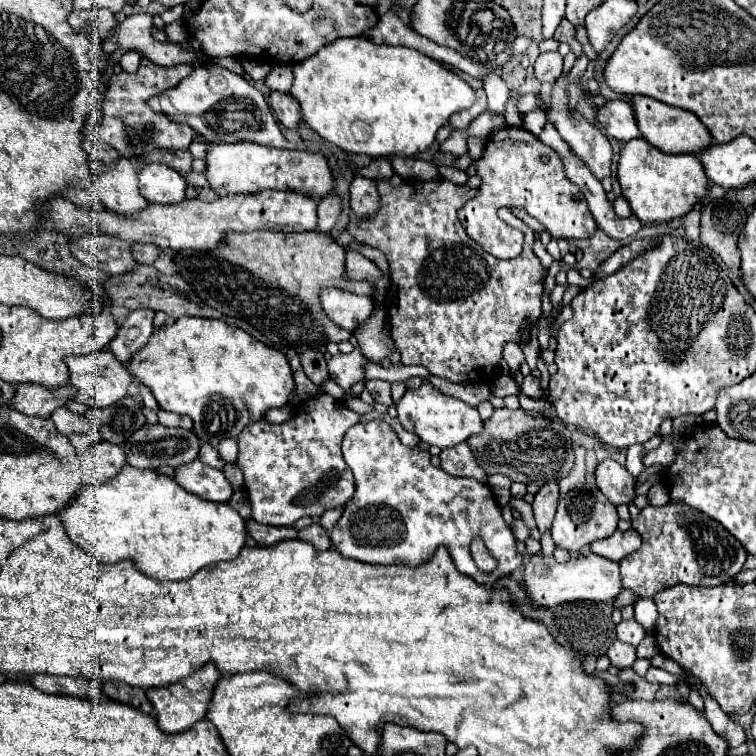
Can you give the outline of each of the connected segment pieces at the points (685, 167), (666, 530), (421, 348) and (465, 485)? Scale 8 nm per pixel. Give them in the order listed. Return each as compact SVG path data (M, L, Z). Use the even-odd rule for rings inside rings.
M637 138L623 146L617 176L623 188L623 196L631 204L633 214L643 224L683 218L709 192L707 176L703 174L703 166L695 154L665 154L645 142L645 138Z
M669 500L665 506L647 506L635 520L631 520L631 528L641 534L643 544L639 550L625 556L619 566L623 588L633 590L641 598L653 598L659 590L677 584L717 586L731 582L743 570L747 560L747 550L735 536L685 502Z
M379 180L377 182L377 188L379 188L379 194L381 194L381 210L367 218L367 220L351 220L349 224L349 232L353 234L355 242L359 244L367 244L367 246L373 246L373 248L379 248L387 260L389 260L389 268L391 268L391 302L393 304L399 304L399 312L397 314L389 314L389 320L391 320L391 336L395 340L395 346L399 348L401 352L401 362L403 364L421 364L425 366L431 374L435 376L441 376L449 382L493 382L495 376L497 376L497 366L501 362L501 352L503 352L503 346L507 342L519 342L521 340L521 332L527 324L531 322L537 322L541 318L541 292L543 292L543 282L545 282L545 276L547 276L547 268L543 268L543 264L539 262L539 258L535 256L533 252L533 230L524 223L521 219L517 218L507 207L502 207L498 210L498 216L510 226L520 229L524 236L523 252L513 258L513 260L497 260L493 258L491 254L487 254L479 244L475 244L463 230L459 218L457 218L457 210L471 198L475 198L477 194L477 188L467 188L467 186L457 186L449 180L435 180L435 182L403 182L399 188L393 188L387 180Z
M383 420L359 422L351 426L343 438L343 458L355 474L355 494L345 506L343 516L331 530L333 546L347 558L369 562L369 564L405 564L421 566L431 560L439 546L445 546L459 572L473 578L477 584L493 584L501 576L515 572L523 564L523 556L517 552L517 540L511 528L501 518L501 508L491 488L475 478L457 478L431 464L431 454L419 448L407 448L397 438L395 430ZM475 536L481 536L487 550L499 560L495 572L485 574L477 568L471 558L469 544Z

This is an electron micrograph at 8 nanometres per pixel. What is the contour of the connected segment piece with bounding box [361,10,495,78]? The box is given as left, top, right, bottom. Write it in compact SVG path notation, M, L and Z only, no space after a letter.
M393 10L383 14L379 18L379 22L373 28L365 30L361 36L369 38L375 44L393 44L393 46L415 48L421 54L427 54L427 56L441 60L441 62L447 62L447 64L455 66L457 70L461 70L473 78L485 78L487 74L495 72L495 68L475 64L473 60L463 58L461 54L455 54L455 50L447 50L443 46L435 46L435 42L427 42L427 38L415 34L409 26L405 26L403 20Z

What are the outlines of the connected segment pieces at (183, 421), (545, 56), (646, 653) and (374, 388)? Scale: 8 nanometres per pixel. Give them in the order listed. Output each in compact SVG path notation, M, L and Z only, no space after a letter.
M159 410L159 412L157 412L157 416L159 416L159 422L161 422L163 426L187 428L187 430L191 430L191 428L193 428L191 418L187 418L187 416L181 416L181 414L175 414L175 412L167 412L167 410Z
M543 52L543 54L539 54L533 68L535 68L537 80L551 84L563 72L563 56L559 52Z
M647 636L639 646L637 646L637 658L653 658L655 654L659 654L657 650L657 644L655 644L655 638L653 636Z
M369 380L365 382L365 387L377 402L391 404L391 384L385 380Z

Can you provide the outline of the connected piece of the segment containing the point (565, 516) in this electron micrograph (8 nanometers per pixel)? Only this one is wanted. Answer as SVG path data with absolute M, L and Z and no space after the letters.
M593 484L587 486L587 494L593 494L593 496L577 496L577 492L579 490L571 488L571 502L565 502L565 510L559 510L559 514L555 516L555 522L551 526L555 544L569 550L571 554L581 552L581 548L589 546L589 542L593 542L593 540L611 536L617 530L617 522L619 522L617 508L611 502L607 502L607 498L601 492L595 492Z

